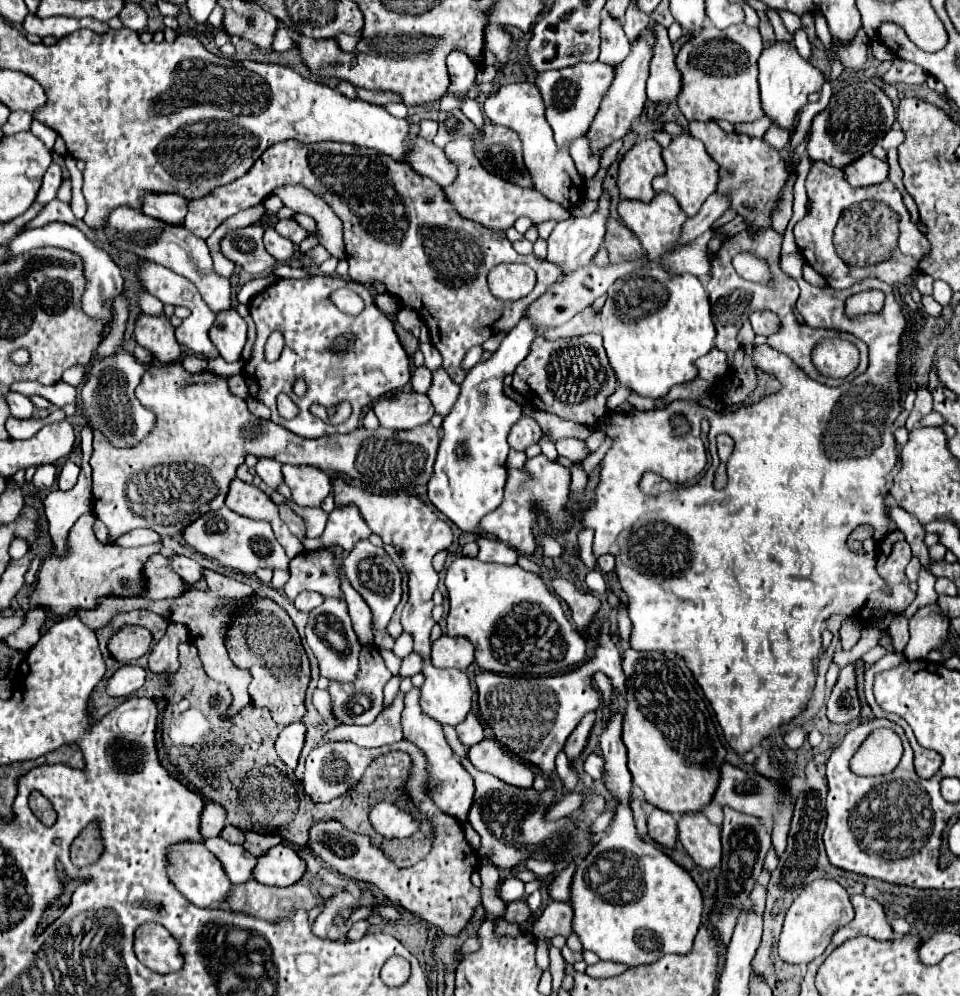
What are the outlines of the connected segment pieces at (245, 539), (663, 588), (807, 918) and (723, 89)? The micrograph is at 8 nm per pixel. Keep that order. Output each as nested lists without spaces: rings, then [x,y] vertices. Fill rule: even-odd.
[[[222,506],[218,512],[208,512],[206,516],[194,520],[194,524],[184,528],[182,538],[196,552],[200,552],[212,560],[218,560],[222,566],[226,566],[230,570],[238,570],[244,574],[254,574],[258,568],[288,570],[290,558],[286,556],[284,548],[274,538],[270,524],[244,518],[226,506]]]
[[[788,254],[782,256],[780,260],[782,270],[794,278],[800,286],[800,298],[796,302],[796,310],[804,316],[804,322],[812,328],[838,328],[838,330],[846,330],[855,337],[866,342],[868,352],[870,352],[870,364],[868,370],[858,376],[856,380],[852,380],[850,384],[842,384],[836,388],[828,388],[822,386],[814,380],[810,380],[786,354],[774,350],[768,344],[756,346],[754,354],[752,354],[752,362],[756,368],[760,368],[766,374],[772,374],[780,380],[782,388],[770,396],[764,396],[760,402],[750,404],[750,406],[742,406],[730,414],[718,414],[712,412],[710,408],[700,406],[694,400],[676,400],[672,402],[668,408],[660,408],[660,410],[648,410],[648,412],[640,412],[640,410],[632,410],[628,416],[626,414],[610,414],[608,418],[604,418],[598,428],[604,430],[608,436],[616,438],[616,442],[612,444],[612,448],[604,454],[604,460],[600,464],[600,484],[596,488],[596,502],[594,506],[590,506],[588,510],[584,510],[580,514],[578,520],[584,528],[592,528],[594,530],[594,556],[600,554],[614,554],[616,558],[616,572],[620,578],[620,584],[624,588],[624,592],[628,594],[628,614],[632,620],[632,634],[630,634],[630,646],[634,650],[658,650],[658,652],[676,652],[686,660],[686,666],[690,668],[690,672],[694,674],[696,682],[700,684],[704,696],[708,698],[710,706],[716,712],[716,718],[722,726],[724,738],[730,744],[730,748],[738,754],[744,756],[746,752],[750,752],[756,744],[760,744],[764,740],[764,736],[770,736],[770,732],[776,732],[780,726],[788,724],[792,718],[796,718],[808,704],[812,690],[816,686],[816,670],[818,670],[818,658],[820,658],[820,650],[822,650],[822,624],[826,618],[830,618],[832,614],[844,614],[844,616],[852,616],[858,614],[862,610],[862,604],[866,604],[868,596],[874,590],[884,588],[884,582],[880,580],[878,572],[876,572],[877,556],[876,552],[865,553],[863,555],[850,552],[846,546],[846,540],[850,536],[850,532],[860,526],[860,524],[870,524],[876,534],[890,534],[896,530],[896,526],[890,522],[890,518],[886,516],[886,504],[884,504],[884,492],[886,492],[886,476],[888,472],[894,468],[896,464],[896,452],[894,452],[894,436],[892,436],[892,424],[896,420],[896,416],[900,414],[900,390],[898,390],[898,382],[896,382],[896,364],[898,364],[898,350],[900,350],[900,334],[906,326],[906,320],[902,316],[902,310],[898,306],[898,302],[894,300],[894,292],[892,286],[884,284],[882,280],[864,280],[858,282],[842,292],[830,288],[830,286],[812,286],[802,278],[802,260],[800,254]],[[868,288],[878,288],[885,294],[884,308],[880,312],[868,312],[866,315],[858,315],[850,318],[846,314],[846,298],[852,294],[858,294],[862,290]],[[682,412],[688,416],[690,424],[692,424],[692,432],[682,438],[676,440],[672,426],[670,426],[670,416]],[[708,418],[712,428],[710,428],[710,448],[716,448],[716,434],[720,432],[728,432],[734,438],[734,452],[728,460],[728,486],[724,490],[714,490],[712,486],[712,474],[706,474],[696,486],[688,486],[688,488],[680,488],[674,492],[664,492],[658,496],[646,496],[640,492],[638,488],[638,480],[642,478],[644,472],[656,472],[662,474],[662,458],[676,458],[676,442],[694,442],[694,426],[700,426],[700,420]]]
[[[822,878],[822,880],[814,880],[806,884],[802,892],[798,894],[798,898],[792,902],[790,910],[786,912],[786,920],[784,920],[780,942],[778,942],[780,958],[792,964],[806,964],[814,960],[826,950],[832,934],[844,924],[848,924],[850,918],[854,918],[854,908],[842,884],[830,878]]]
[[[736,24],[726,30],[706,26],[676,56],[682,72],[678,108],[686,120],[728,120],[730,124],[754,122],[764,116],[758,90],[758,56],[762,54],[762,36],[756,28]]]

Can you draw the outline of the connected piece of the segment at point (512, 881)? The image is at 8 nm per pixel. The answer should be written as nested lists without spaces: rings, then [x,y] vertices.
[[[514,876],[502,880],[502,886],[500,886],[498,896],[500,896],[504,902],[512,902],[512,900],[522,898],[522,896],[524,896],[524,882],[520,882],[520,880],[514,878]]]

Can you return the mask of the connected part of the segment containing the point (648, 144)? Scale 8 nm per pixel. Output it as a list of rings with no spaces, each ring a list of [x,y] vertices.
[[[642,136],[620,160],[618,166],[618,190],[622,198],[628,200],[644,200],[650,202],[654,198],[654,190],[652,190],[652,178],[664,172],[664,160],[660,156],[662,148],[658,146],[658,142],[652,136]]]

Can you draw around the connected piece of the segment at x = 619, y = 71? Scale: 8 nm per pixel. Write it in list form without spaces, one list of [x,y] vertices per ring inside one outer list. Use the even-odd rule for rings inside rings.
[[[646,28],[642,32],[642,36],[632,44],[632,52],[628,54],[628,58],[618,64],[616,68],[616,78],[606,94],[606,98],[602,100],[602,106],[598,110],[598,116],[594,118],[590,130],[588,130],[588,144],[590,144],[590,150],[592,152],[598,152],[602,154],[604,148],[608,148],[610,144],[614,144],[616,140],[624,138],[626,132],[630,130],[632,122],[642,114],[644,110],[644,104],[648,100],[646,96],[646,80],[648,80],[648,66],[650,66],[650,48],[652,48],[652,36],[650,36],[650,30]]]

